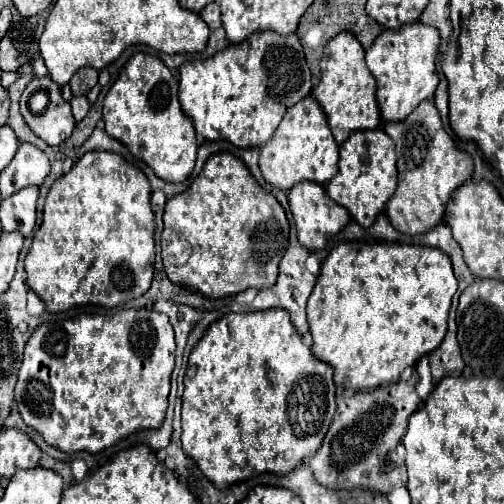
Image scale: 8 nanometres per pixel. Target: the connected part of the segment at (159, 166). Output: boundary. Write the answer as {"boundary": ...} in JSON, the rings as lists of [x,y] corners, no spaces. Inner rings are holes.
{"boundary":[[[150,54],[132,56],[104,98],[106,132],[120,140],[128,150],[142,158],[158,178],[184,182],[196,162],[196,130],[178,104],[178,80]]]}

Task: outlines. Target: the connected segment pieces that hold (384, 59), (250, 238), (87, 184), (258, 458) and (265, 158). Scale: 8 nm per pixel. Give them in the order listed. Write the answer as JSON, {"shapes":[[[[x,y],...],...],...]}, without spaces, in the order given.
{"shapes":[[[[422,22],[404,24],[396,30],[386,28],[366,50],[366,64],[376,78],[376,100],[380,104],[384,122],[404,120],[422,100],[432,100],[440,82],[436,58],[440,48],[440,34]]],[[[230,152],[212,154],[188,190],[172,196],[164,210],[162,264],[176,284],[192,286],[206,298],[224,298],[248,288],[264,290],[276,282],[278,264],[288,248],[290,224],[278,200],[256,182],[246,164]]],[[[86,152],[68,174],[64,174],[62,178],[58,178],[46,198],[44,204],[44,220],[42,226],[38,228],[34,242],[30,246],[30,252],[26,254],[24,260],[24,268],[26,268],[26,282],[28,286],[46,302],[48,312],[66,312],[74,306],[82,306],[82,304],[102,304],[108,308],[114,308],[118,304],[124,304],[130,298],[138,298],[142,296],[152,282],[152,274],[154,274],[154,212],[150,208],[150,182],[146,178],[146,174],[142,170],[138,170],[136,166],[132,166],[130,162],[126,162],[120,154],[114,152]]],[[[282,308],[226,314],[212,322],[190,354],[188,374],[192,374],[192,378],[184,382],[182,448],[218,488],[226,488],[262,472],[274,472],[278,476],[290,472],[320,448],[336,412],[332,368],[320,362],[312,350],[302,344],[302,336]]],[[[308,94],[300,104],[294,104],[284,120],[280,122],[278,130],[270,138],[268,144],[262,146],[260,152],[260,172],[264,180],[272,186],[282,188],[288,192],[302,180],[312,180],[318,184],[326,184],[338,172],[338,144],[330,132],[328,118],[316,98]]]]}

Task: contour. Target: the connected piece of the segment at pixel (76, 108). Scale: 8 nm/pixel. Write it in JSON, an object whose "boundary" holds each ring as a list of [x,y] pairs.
{"boundary":[[[74,96],[70,100],[70,104],[72,104],[72,114],[74,114],[76,122],[80,122],[88,114],[88,110],[90,110],[90,102],[88,102],[86,96]]]}

